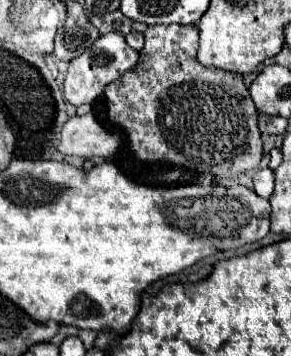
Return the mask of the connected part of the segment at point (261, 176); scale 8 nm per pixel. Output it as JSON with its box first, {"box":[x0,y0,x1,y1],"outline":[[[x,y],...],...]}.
{"box":[254,168,274,198],"outline":[[[258,168],[254,174],[254,190],[262,198],[270,198],[274,190],[274,174],[270,168]]]}

